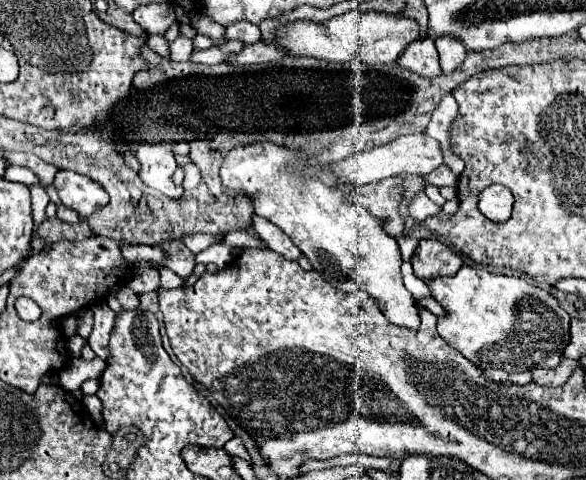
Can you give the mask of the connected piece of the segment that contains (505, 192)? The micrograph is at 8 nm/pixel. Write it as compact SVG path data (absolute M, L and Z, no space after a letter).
M493 184L485 188L479 194L478 199L479 209L488 219L495 222L505 222L510 218L514 198L507 187Z

